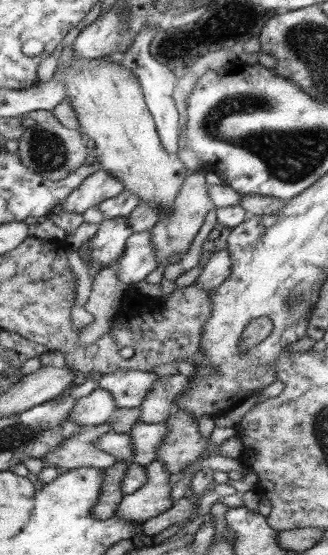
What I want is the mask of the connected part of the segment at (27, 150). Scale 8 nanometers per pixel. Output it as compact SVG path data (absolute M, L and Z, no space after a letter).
M51 110L34 111L29 115L30 118L36 120L36 125L26 127L22 136L18 138L19 151L17 152L22 164L28 170L49 180L58 181L67 178L72 172L84 165L91 148L90 145L82 142L80 131L70 130L60 124Z

